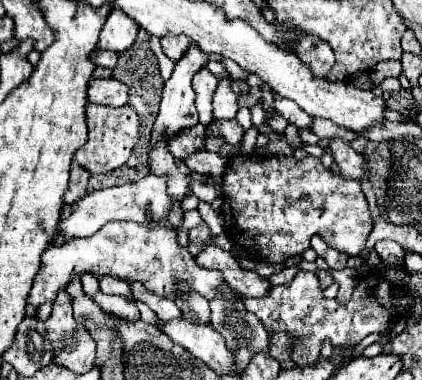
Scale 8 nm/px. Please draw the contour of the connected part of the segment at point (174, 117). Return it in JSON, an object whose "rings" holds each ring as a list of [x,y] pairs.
{"rings":[[[192,43],[188,47],[188,51],[184,53],[184,57],[176,63],[172,77],[166,81],[164,93],[162,93],[162,101],[160,101],[160,111],[152,129],[152,141],[150,147],[158,141],[158,139],[168,139],[170,135],[178,133],[180,129],[188,129],[194,127],[198,123],[198,115],[196,115],[196,105],[194,105],[194,91],[192,91],[192,77],[208,63],[208,55],[204,55],[204,51],[200,51],[196,47],[196,43]]]}

